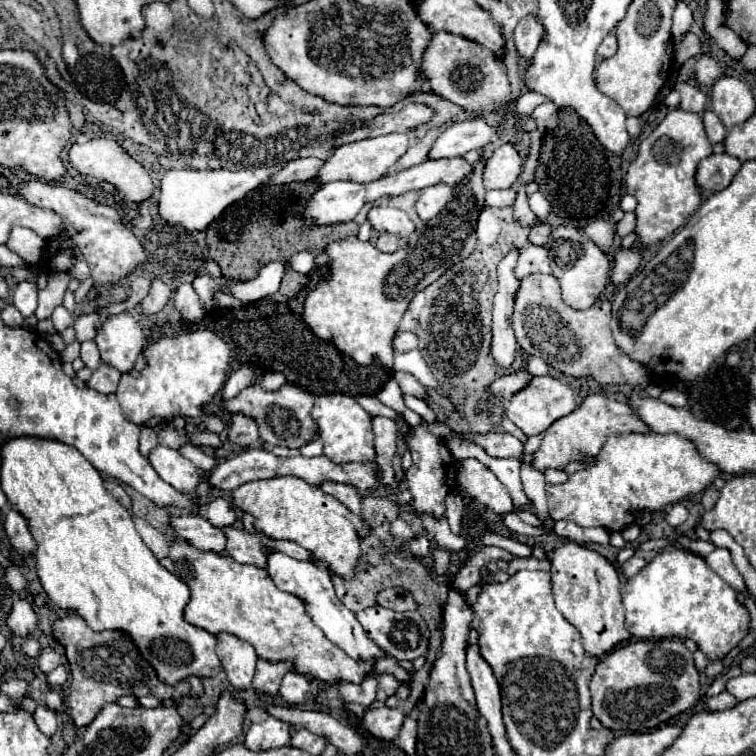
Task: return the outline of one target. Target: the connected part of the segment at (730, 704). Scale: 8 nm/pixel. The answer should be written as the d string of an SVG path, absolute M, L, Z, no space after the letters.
M722 692L722 694L718 694L718 696L712 696L712 698L708 698L708 708L710 710L728 710L728 708L734 708L736 704L738 704L738 700L730 694L730 692Z

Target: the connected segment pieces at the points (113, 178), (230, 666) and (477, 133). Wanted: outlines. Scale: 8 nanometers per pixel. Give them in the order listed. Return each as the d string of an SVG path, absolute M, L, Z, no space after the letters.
M94 138L90 142L84 142L84 144L72 144L70 152L70 164L84 176L92 176L96 180L102 180L102 182L108 182L112 186L116 186L116 190L120 190L130 202L144 202L152 196L154 192L154 184L152 184L152 178L148 174L148 170L138 164L118 142L114 140L108 140L108 138Z
M218 634L218 658L222 662L222 668L230 680L230 684L236 690L248 690L254 678L254 670L256 670L256 652L254 648L232 636L232 634Z
M482 118L454 122L432 146L428 158L452 158L464 156L470 150L484 148L500 138L498 128L490 126Z

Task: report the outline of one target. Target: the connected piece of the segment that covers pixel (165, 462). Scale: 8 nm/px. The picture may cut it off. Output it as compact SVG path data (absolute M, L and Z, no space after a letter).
M156 446L150 450L148 460L154 466L154 470L160 474L160 478L172 484L176 490L196 492L196 486L200 484L198 468L190 460L180 456L178 450Z

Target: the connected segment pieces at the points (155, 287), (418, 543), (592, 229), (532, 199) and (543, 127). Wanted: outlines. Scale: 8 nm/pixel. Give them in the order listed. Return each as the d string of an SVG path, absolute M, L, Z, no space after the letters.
M154 278L152 286L150 286L150 292L144 298L144 302L142 302L142 312L144 314L160 312L168 304L170 294L172 294L172 290L168 288L168 284L164 284L160 278Z
M414 538L410 542L406 542L406 548L414 554L414 556L426 556L430 552L430 542L428 538Z
M594 220L584 228L584 234L602 250L608 250L614 240L614 224L606 220Z
M534 192L532 196L528 196L528 204L530 204L532 212L534 212L540 220L544 220L544 218L550 214L550 206L548 206L546 198L544 198L540 192Z
M544 102L544 104L540 104L534 112L532 112L532 120L536 122L536 126L538 126L538 132L550 132L556 124L558 124L558 110L556 110L556 104L554 102Z

